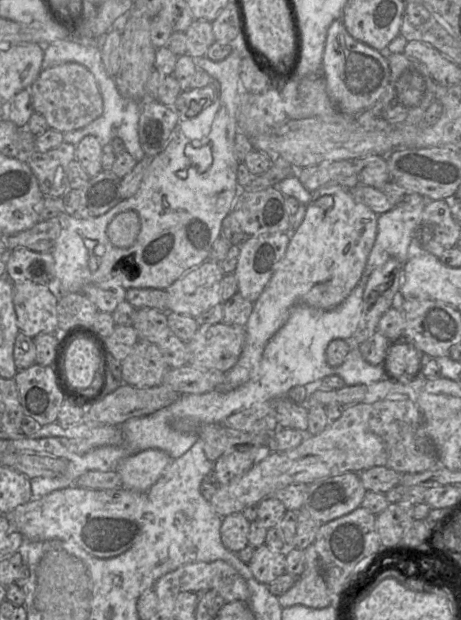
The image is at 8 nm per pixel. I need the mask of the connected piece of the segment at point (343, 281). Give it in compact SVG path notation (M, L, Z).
M328 186L311 192L305 216L290 234L280 268L253 304L245 326L246 339L241 356L215 390L233 390L256 375L267 343L285 324L295 305L328 310L339 306L349 296L365 271L377 235L377 219L378 214L355 200L349 189Z

